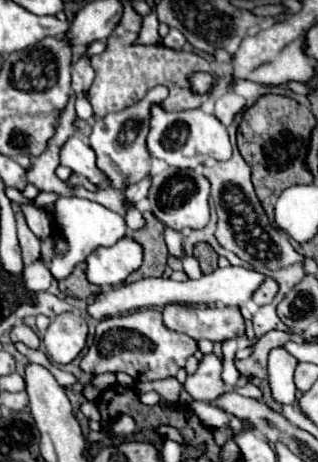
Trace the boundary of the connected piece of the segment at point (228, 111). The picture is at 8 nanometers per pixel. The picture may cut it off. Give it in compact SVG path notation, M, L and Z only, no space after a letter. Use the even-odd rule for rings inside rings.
M229 92L215 102L215 116L221 120L221 124L229 126L233 122L235 114L239 110L243 110L243 106L245 106L245 98L235 92Z

